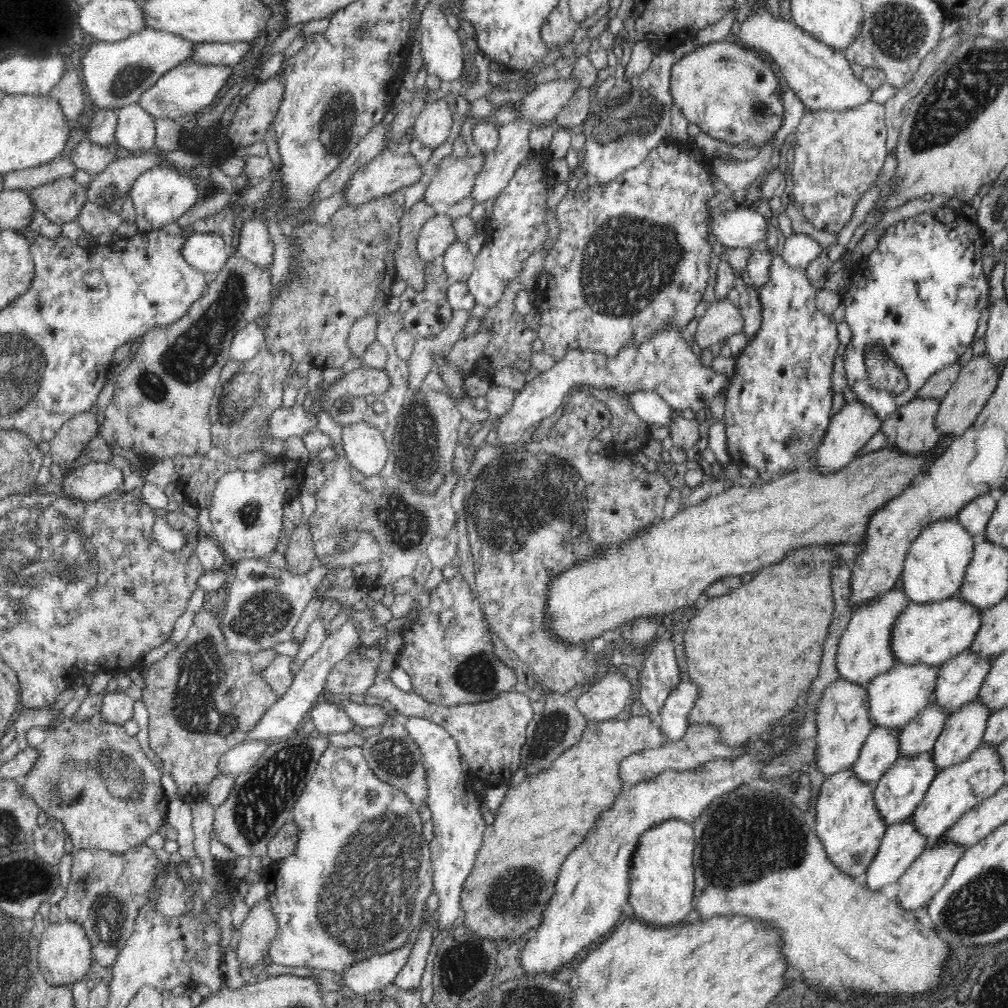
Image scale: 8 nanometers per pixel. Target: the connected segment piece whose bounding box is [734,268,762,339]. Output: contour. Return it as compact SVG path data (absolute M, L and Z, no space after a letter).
M734 268L734 273L735 288L740 294L739 306L744 315L743 332L751 339L762 326L762 303L757 290L746 286L739 270Z

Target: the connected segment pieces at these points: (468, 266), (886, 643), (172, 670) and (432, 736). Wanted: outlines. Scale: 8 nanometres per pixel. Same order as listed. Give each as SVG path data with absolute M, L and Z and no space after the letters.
M454 241L443 252L443 267L447 274L447 282L466 283L475 266L475 255L468 249L468 244Z
M896 586L890 593L876 596L874 600L860 604L853 610L846 630L838 641L835 665L839 676L850 683L866 687L873 678L888 672L896 658L890 650L891 630L898 616L908 608L909 598Z
M222 607L211 612L204 609L196 612L185 640L165 657L143 668L146 687L142 689L142 700L148 710L149 745L162 760L163 774L177 782L178 794L183 800L204 799L209 782L220 774L218 759L228 749L246 740L248 731L278 698L265 680L254 672L252 654L228 649L226 637L221 632L223 614Z
M424 717L406 718L405 727L422 755L422 767L426 773L426 804L431 810L434 830L433 838L429 842L433 888L439 898L438 930L444 932L462 926L460 893L466 877L472 870L487 826L480 809L475 807L477 793L468 784L467 773L460 767L461 752L458 750L456 739L444 727Z

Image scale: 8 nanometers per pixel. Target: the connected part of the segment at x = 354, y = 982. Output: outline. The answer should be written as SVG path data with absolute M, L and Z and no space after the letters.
M417 935L412 936L402 948L389 953L375 954L362 962L353 963L342 972L345 988L349 987L358 995L365 995L394 982L396 975L406 964L416 939Z

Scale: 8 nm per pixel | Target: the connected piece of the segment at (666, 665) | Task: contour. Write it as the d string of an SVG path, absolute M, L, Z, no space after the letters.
M671 639L658 640L649 646L648 654L638 669L638 699L642 701L651 717L657 720L670 692L680 684L680 670L674 655Z

